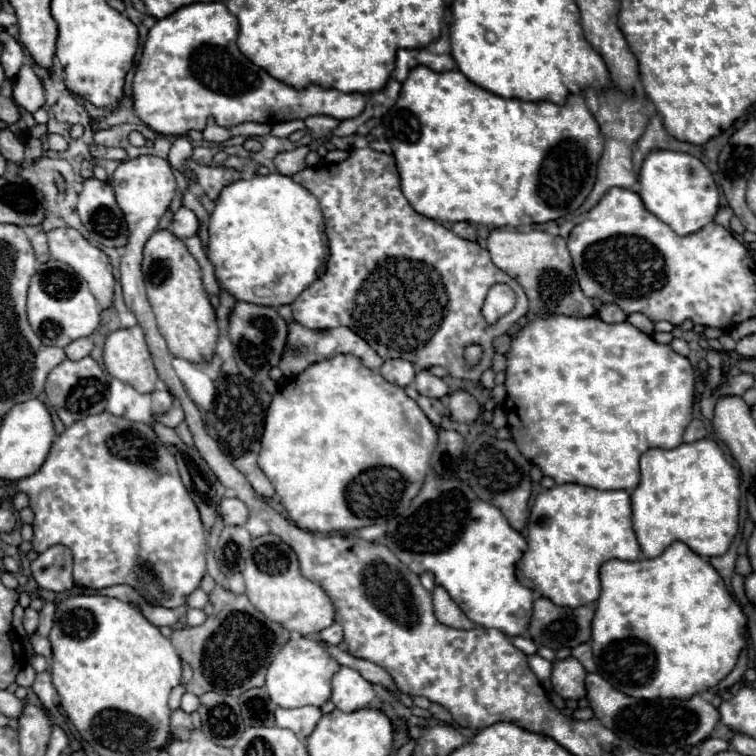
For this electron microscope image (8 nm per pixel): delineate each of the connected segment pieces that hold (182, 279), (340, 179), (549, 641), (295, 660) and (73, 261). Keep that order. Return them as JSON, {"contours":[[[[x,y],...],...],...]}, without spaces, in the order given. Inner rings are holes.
{"contours":[[[[156,230],[150,240],[144,246],[144,260],[142,260],[142,272],[144,272],[144,280],[146,280],[146,290],[148,290],[148,302],[152,306],[152,312],[156,316],[158,322],[158,330],[166,340],[168,350],[176,356],[176,358],[184,358],[190,362],[208,362],[214,354],[216,348],[216,340],[218,340],[218,322],[216,322],[216,314],[214,308],[210,304],[210,296],[202,286],[202,274],[200,274],[200,266],[194,260],[192,254],[188,254],[186,244],[176,238],[174,234],[170,234],[168,230]]],[[[370,146],[354,148],[344,162],[304,168],[294,174],[292,180],[302,184],[318,198],[330,246],[326,274],[320,276],[318,282],[308,286],[292,304],[294,320],[310,330],[346,326],[360,338],[364,338],[384,360],[402,358],[418,368],[442,366],[452,378],[478,382],[482,372],[492,366],[496,354],[494,340],[506,334],[528,312],[528,300],[522,286],[518,286],[514,278],[492,264],[488,250],[480,248],[476,242],[458,238],[452,230],[444,228],[432,218],[418,214],[410,206],[400,190],[400,178],[392,154],[376,152]],[[498,282],[512,286],[512,290],[516,292],[516,306],[494,326],[488,326],[482,316],[482,304],[488,290]],[[472,342],[484,348],[484,358],[478,366],[466,368],[462,350]]],[[[538,598],[534,602],[534,614],[528,626],[528,636],[538,646],[548,646],[552,650],[576,648],[590,640],[592,608],[560,608],[548,598]]],[[[302,636],[288,640],[274,656],[274,662],[268,666],[266,674],[266,690],[270,694],[270,700],[280,708],[322,706],[330,698],[330,680],[338,670],[338,662],[326,654],[326,648],[320,642],[312,642]]],[[[56,228],[56,230],[50,230],[50,232],[48,232],[48,246],[50,246],[50,256],[52,256],[54,260],[66,262],[76,274],[80,274],[80,276],[88,282],[92,294],[96,296],[96,300],[100,302],[102,308],[108,308],[108,306],[112,304],[112,296],[114,296],[114,290],[112,290],[112,288],[114,288],[112,266],[110,266],[108,256],[106,256],[100,248],[92,246],[92,244],[90,244],[80,232],[76,232],[74,228]]]]}

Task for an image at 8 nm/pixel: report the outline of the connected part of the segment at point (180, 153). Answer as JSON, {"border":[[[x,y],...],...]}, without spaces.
{"border":[[[178,136],[170,148],[170,156],[168,156],[168,162],[178,168],[180,172],[186,172],[188,166],[186,166],[186,160],[192,156],[192,142],[188,136]]]}

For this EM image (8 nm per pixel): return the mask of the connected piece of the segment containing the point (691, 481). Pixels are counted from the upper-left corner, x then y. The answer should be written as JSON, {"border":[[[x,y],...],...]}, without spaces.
{"border":[[[698,440],[694,444],[680,444],[674,450],[652,448],[640,458],[642,480],[632,492],[632,528],[638,544],[642,542],[642,554],[646,558],[660,556],[672,542],[684,542],[702,558],[726,554],[736,530],[738,530],[738,500],[740,478],[736,468],[724,458],[720,446],[714,440]]]}

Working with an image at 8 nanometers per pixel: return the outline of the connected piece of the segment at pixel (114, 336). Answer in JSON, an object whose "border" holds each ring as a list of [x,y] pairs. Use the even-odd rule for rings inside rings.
{"border":[[[140,326],[120,328],[108,334],[104,344],[104,366],[116,380],[130,384],[136,392],[152,392],[158,374]]]}

